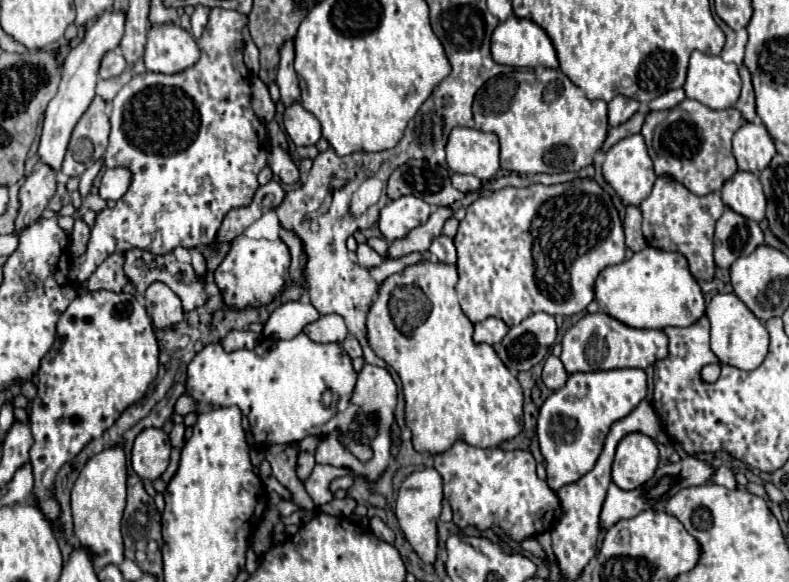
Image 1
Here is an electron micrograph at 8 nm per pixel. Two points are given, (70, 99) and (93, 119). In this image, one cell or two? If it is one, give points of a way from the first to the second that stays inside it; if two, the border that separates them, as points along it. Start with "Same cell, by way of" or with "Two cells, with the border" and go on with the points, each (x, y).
Two cells, with the border (61, 170), (72, 132), (97, 96)

